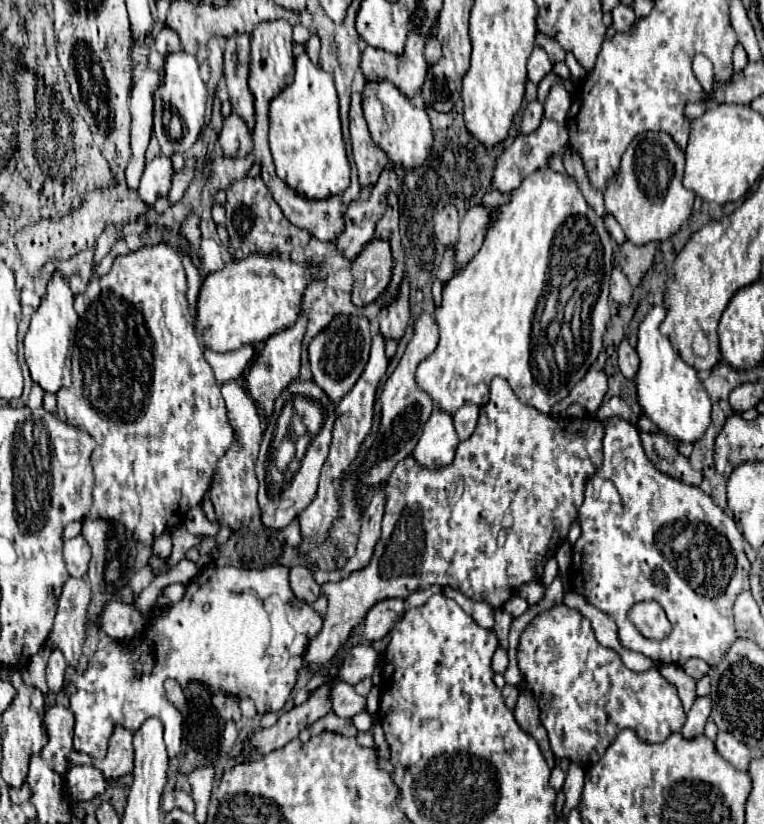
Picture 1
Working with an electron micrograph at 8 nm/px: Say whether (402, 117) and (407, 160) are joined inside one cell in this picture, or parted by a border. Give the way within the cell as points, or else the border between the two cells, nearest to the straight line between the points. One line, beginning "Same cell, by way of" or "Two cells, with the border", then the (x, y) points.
Same cell, by way of (403, 139)

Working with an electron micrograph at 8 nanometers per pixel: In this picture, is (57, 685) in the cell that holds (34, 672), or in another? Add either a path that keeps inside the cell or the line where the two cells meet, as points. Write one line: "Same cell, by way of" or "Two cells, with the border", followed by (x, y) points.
Two cells, with the border (48, 695), (48, 687), (46, 682), (46, 668), (48, 665), (49, 657), (51, 656), (51, 653), (54, 650)

